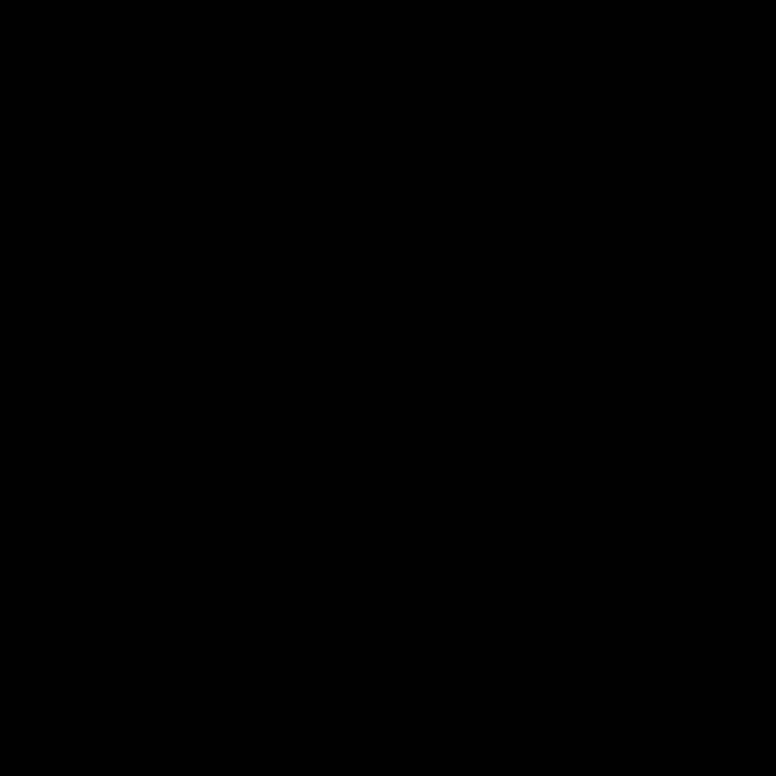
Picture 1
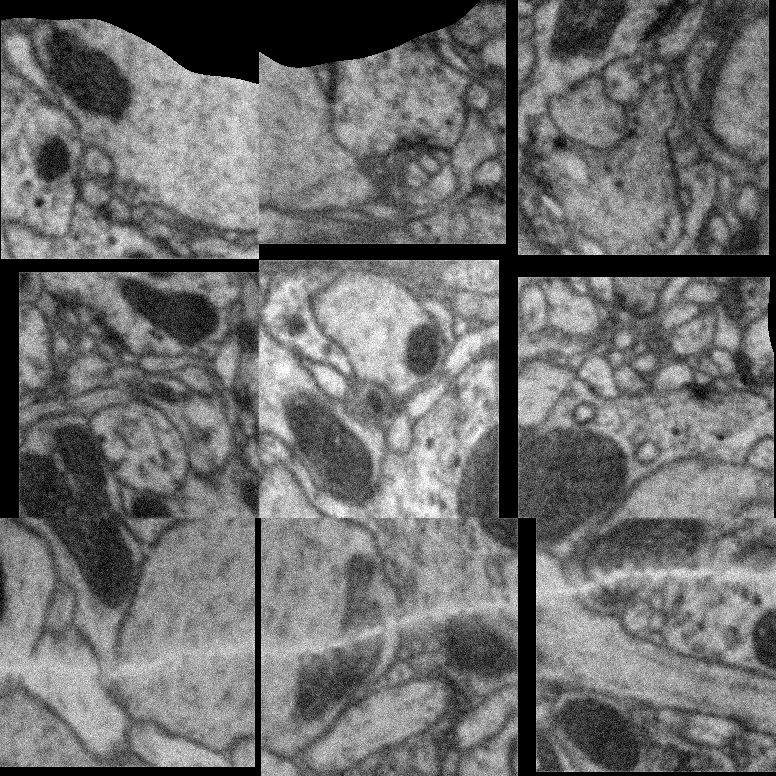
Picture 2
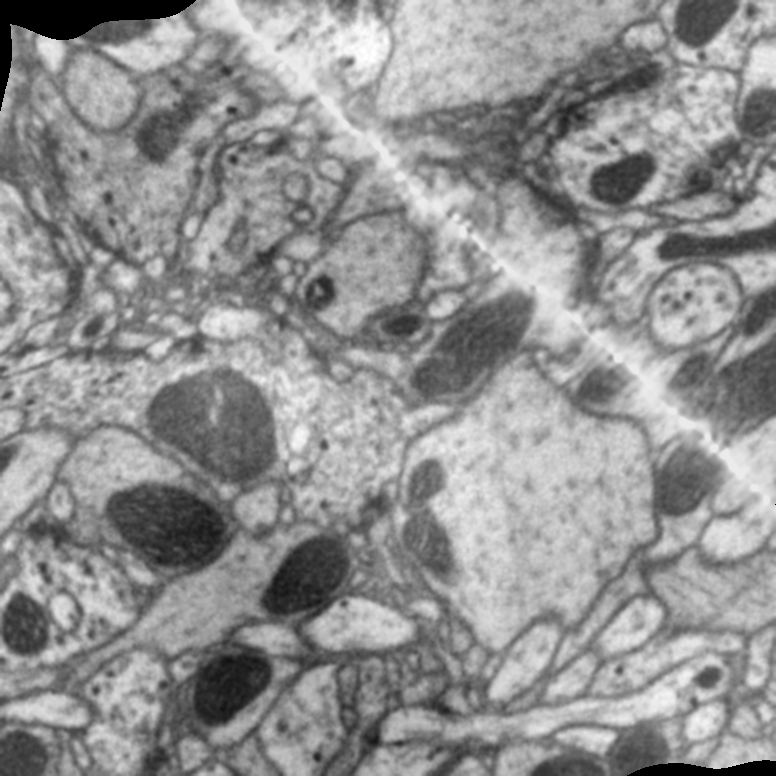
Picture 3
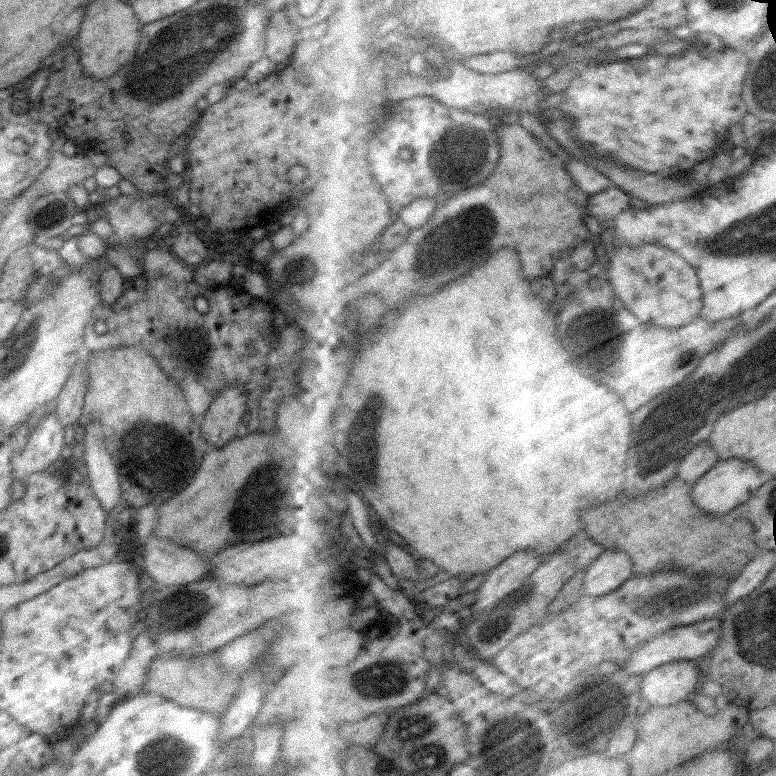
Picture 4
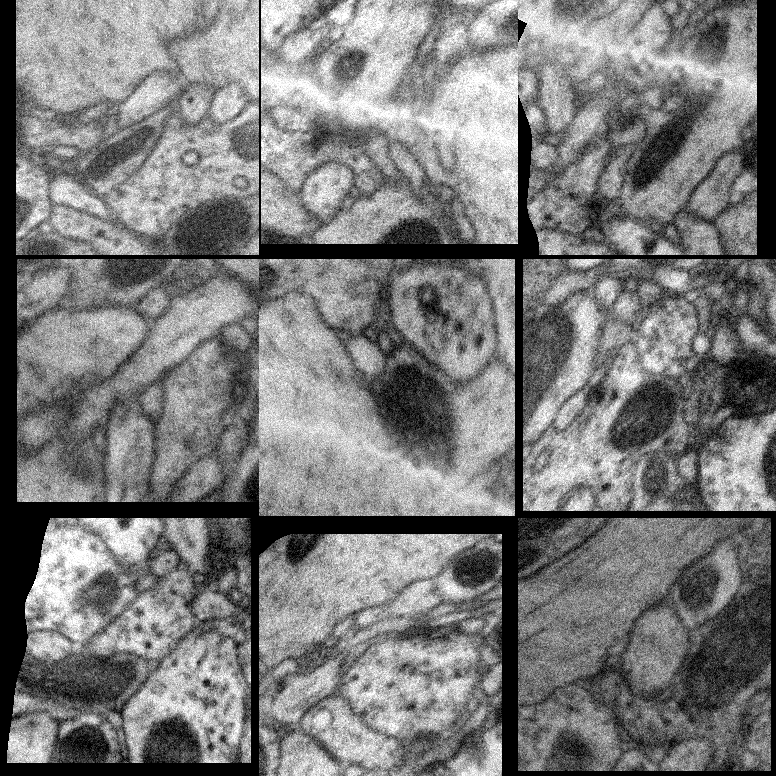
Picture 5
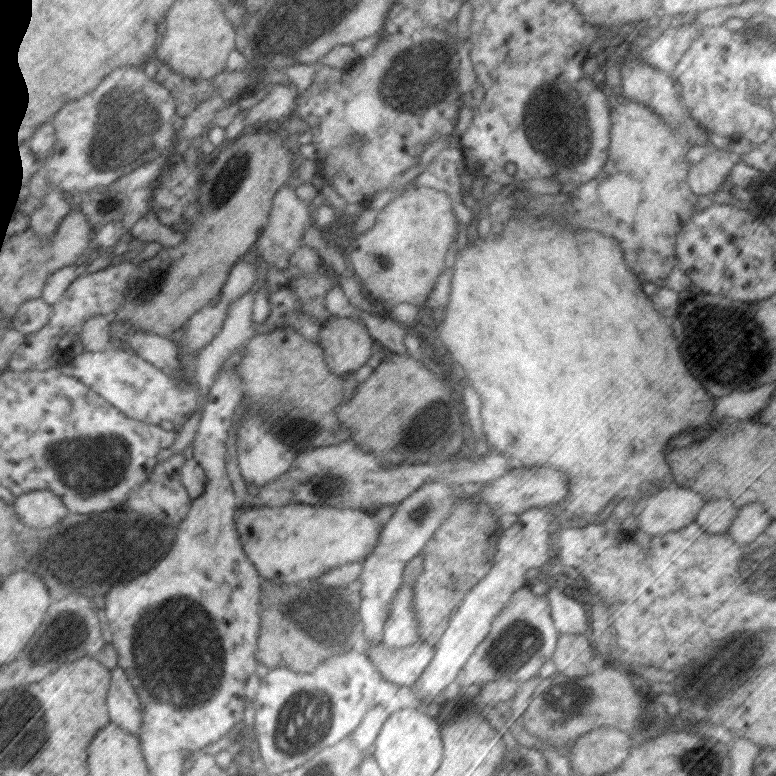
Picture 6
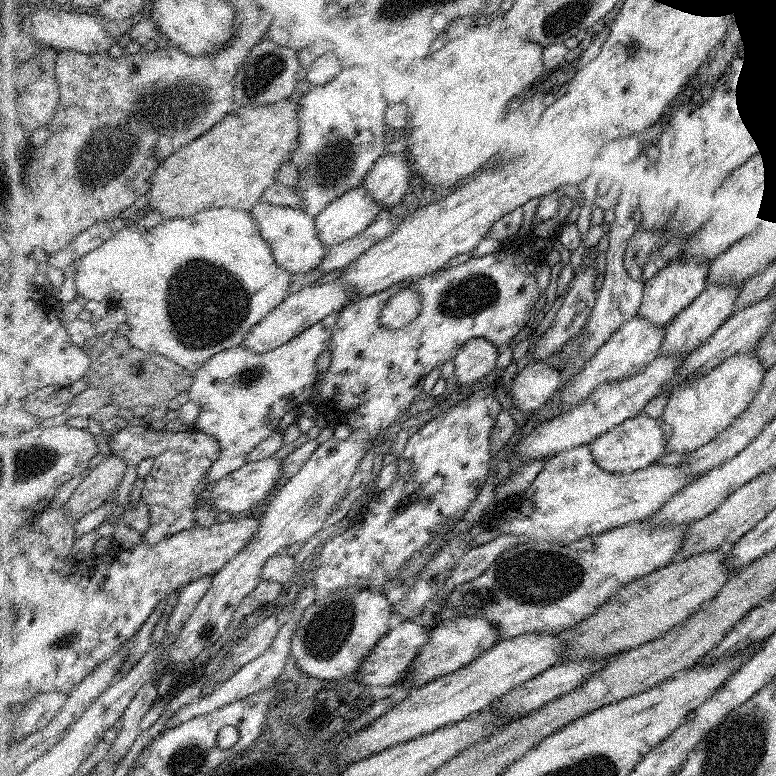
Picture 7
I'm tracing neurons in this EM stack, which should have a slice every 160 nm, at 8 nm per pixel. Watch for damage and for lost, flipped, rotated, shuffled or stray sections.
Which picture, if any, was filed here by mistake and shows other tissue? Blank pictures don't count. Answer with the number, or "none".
7

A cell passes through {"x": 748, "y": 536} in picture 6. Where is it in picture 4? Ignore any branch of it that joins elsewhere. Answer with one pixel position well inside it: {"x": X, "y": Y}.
{"x": 613, "y": 568}

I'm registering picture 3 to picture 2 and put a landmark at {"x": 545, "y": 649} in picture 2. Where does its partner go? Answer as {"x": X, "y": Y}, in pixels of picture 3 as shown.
{"x": 252, "y": 598}

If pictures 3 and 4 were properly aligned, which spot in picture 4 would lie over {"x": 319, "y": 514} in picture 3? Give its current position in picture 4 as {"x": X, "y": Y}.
{"x": 266, "y": 450}

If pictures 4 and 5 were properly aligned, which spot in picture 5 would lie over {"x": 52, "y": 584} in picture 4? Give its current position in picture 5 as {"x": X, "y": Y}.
{"x": 166, "y": 661}

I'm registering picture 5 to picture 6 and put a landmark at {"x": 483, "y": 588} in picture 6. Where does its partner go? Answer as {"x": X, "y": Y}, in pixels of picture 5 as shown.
{"x": 246, "y": 405}

